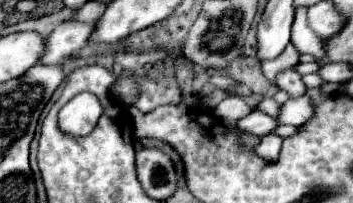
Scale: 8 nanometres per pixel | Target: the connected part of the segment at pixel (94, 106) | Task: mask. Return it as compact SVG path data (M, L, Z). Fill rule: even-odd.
M83 92L71 98L59 110L59 130L69 136L87 136L97 126L101 116L101 104L95 94Z

